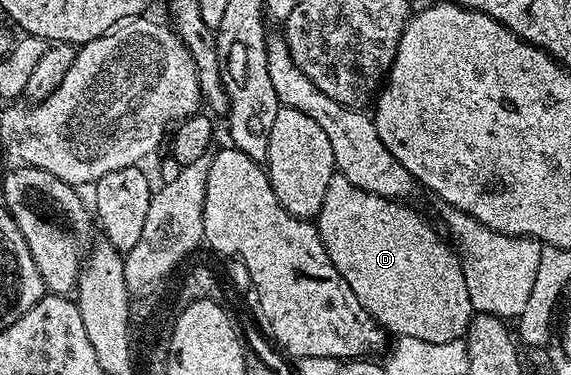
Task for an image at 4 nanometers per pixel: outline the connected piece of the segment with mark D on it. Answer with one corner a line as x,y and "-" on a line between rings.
334,175
324,193
324,206
320,206
316,227
322,244
332,258
332,266
340,270
344,282
356,298
372,314
372,318
395,337
409,336
421,341
444,343
461,340
466,335
471,316
475,315
468,298
468,282
464,282
461,259
449,243
438,237
438,232
406,202
389,200
352,186
348,178

